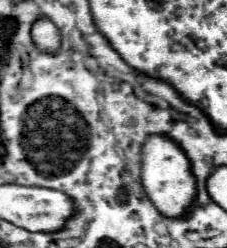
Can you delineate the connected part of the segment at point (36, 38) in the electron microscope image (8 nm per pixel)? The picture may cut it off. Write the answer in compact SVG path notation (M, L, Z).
M41 17L41 19L37 19L33 23L31 37L33 37L33 43L37 45L37 49L41 49L45 53L57 53L57 49L61 49L61 34L59 29L47 17Z

